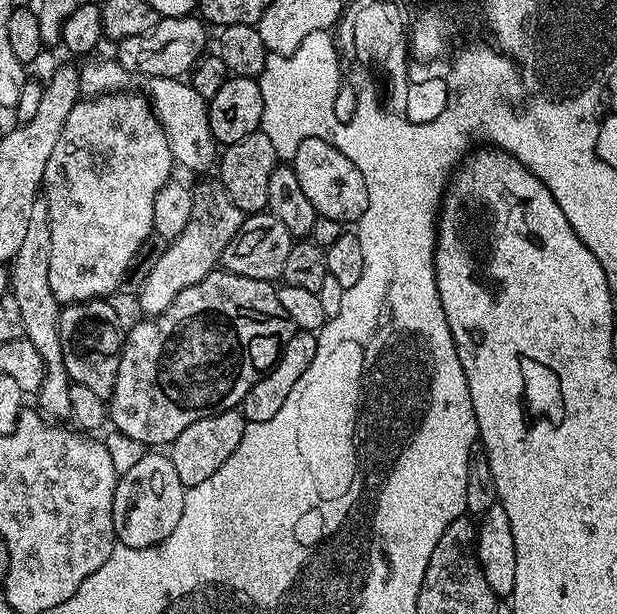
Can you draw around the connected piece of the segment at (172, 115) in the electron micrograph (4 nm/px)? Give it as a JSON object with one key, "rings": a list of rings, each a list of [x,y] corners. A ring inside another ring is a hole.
{"rings":[[[151,78],[148,86],[150,104],[154,108],[154,115],[158,117],[158,123],[162,125],[162,131],[168,136],[175,163],[186,170],[206,170],[210,165],[211,169],[216,162],[216,143],[210,127],[207,99],[196,92],[193,84],[182,78]]]}

